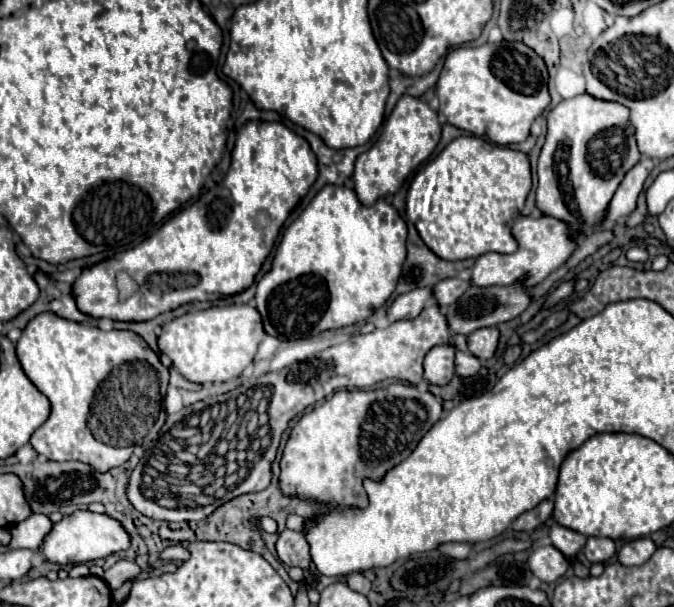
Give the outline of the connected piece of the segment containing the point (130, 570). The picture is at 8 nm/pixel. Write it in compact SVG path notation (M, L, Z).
M119 560L115 562L111 568L105 570L103 574L103 580L109 584L111 590L117 590L123 582L135 578L137 574L141 572L141 568L135 564L135 562L129 562L129 560Z

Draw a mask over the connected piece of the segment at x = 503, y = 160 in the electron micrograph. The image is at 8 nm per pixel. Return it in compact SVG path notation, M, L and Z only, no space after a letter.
M459 136L415 174L407 192L407 218L415 224L423 242L443 260L477 258L487 252L513 254L517 242L513 240L511 226L521 214L529 190L531 168L527 154L491 144L477 136Z

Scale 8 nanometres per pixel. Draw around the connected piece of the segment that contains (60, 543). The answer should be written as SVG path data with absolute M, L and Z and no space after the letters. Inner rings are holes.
M77 510L69 516L63 516L61 522L53 524L53 528L49 530L49 534L45 536L39 554L53 562L53 564L83 564L83 562L91 562L91 560L99 560L99 558L107 558L113 552L121 552L129 548L129 534L123 530L123 526L113 520L107 514L93 514L89 510Z

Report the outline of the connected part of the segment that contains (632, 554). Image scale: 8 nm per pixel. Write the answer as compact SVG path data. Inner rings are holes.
M635 538L621 546L621 550L617 552L617 560L625 566L639 566L645 564L655 550L657 546L653 544L651 538Z

